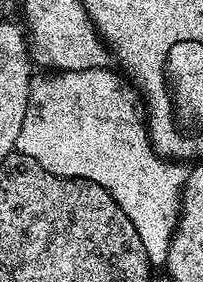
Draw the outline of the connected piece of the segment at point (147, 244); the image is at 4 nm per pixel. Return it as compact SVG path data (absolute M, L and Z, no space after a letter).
M100 67L42 74L45 76L42 79L40 76L30 86L27 117L23 117L16 150L27 157L35 157L35 161L51 173L65 179L92 179L107 189L111 197L121 204L123 213L131 217L139 233L139 241L143 241L143 249L147 249L150 264L165 265L169 261L173 235L177 232L177 220L181 217L181 194L185 191L187 167L184 162L170 161L158 155L149 139L147 115L137 88L128 78L114 71Z

